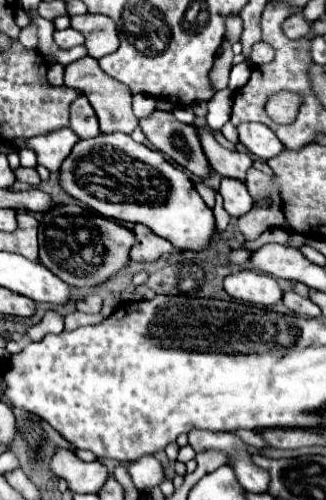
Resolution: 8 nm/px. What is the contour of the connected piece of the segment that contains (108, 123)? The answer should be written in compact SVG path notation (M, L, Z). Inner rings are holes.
M84 57L84 59L78 59L78 61L70 63L70 65L66 65L64 85L84 91L84 95L88 97L90 105L94 107L94 111L98 115L102 133L118 133L118 131L122 131L122 133L130 135L138 127L138 119L132 113L132 93L122 83L116 83L112 77L104 75L104 71L100 69L96 59Z

